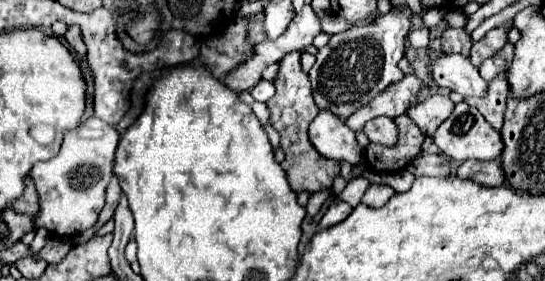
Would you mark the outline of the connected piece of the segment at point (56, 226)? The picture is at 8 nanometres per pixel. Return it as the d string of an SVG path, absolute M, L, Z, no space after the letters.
M91 117L85 119L77 129L65 133L61 151L53 159L33 165L31 179L37 187L41 205L35 227L45 227L53 237L69 239L97 223L97 217L105 205L105 187L111 179L117 143L119 133L115 127Z

